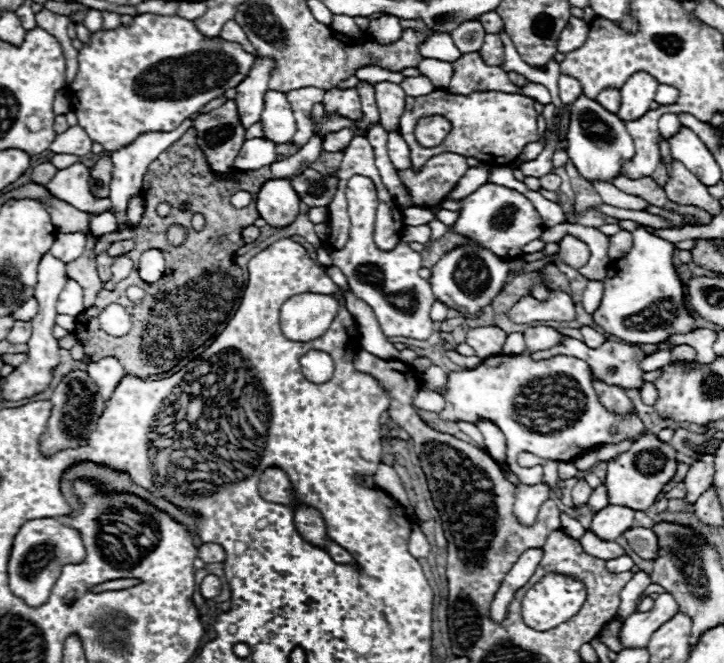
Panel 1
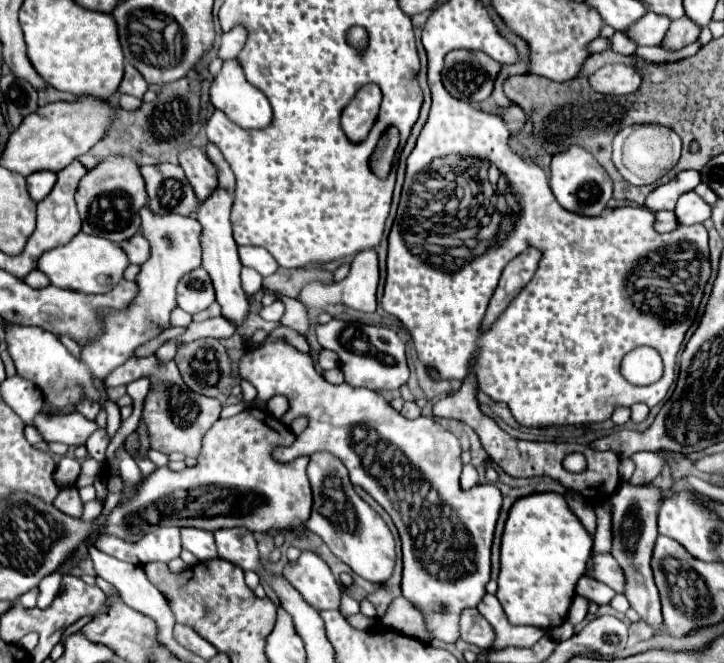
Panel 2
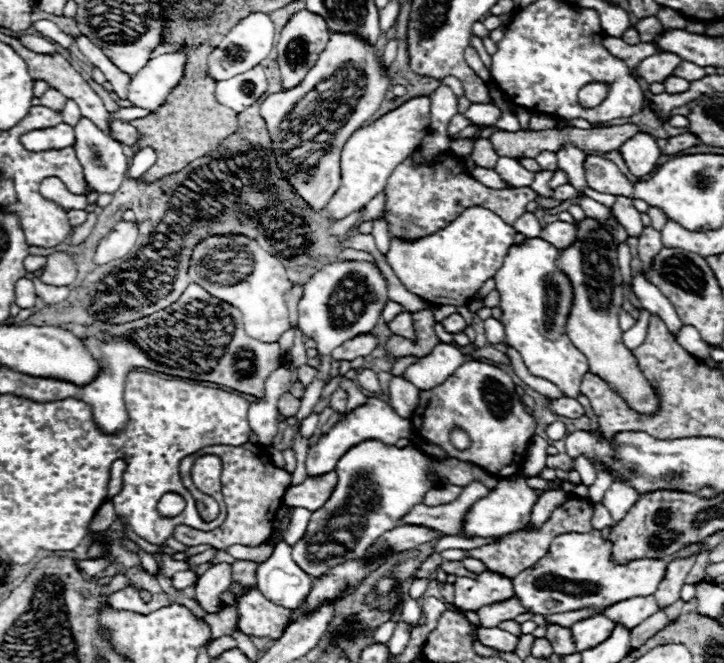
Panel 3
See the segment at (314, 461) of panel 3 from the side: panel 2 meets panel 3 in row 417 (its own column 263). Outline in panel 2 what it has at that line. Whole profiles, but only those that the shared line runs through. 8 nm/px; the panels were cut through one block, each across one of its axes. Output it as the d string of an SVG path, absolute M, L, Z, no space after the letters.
M264 342L262 346L250 350L240 360L240 376L256 386L258 401L267 402L275 395L290 396L290 408L280 418L284 424L296 418L308 418L306 430L296 438L290 448L274 450L276 460L288 462L296 456L310 456L314 452L330 452L344 462L350 472L350 482L364 488L392 518L400 532L402 552L404 552L404 576L402 594L424 614L428 632L444 642L458 640L458 618L464 608L478 606L480 598L486 594L486 584L490 580L490 546L494 536L494 526L502 506L502 494L494 484L476 484L470 490L460 486L462 472L462 448L458 438L444 430L434 418L420 416L416 420L404 418L396 412L390 402L386 402L378 392L368 388L354 388L348 384L330 384L314 368L310 354L294 350L286 342Z

